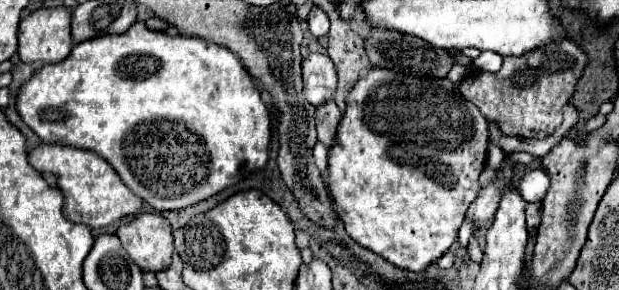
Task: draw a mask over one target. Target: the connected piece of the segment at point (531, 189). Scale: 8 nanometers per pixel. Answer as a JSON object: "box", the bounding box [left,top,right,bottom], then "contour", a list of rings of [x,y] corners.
{"box":[519,167,549,203],"contour":[[[543,167],[525,173],[519,181],[519,191],[521,191],[523,199],[529,203],[531,201],[541,203],[543,195],[547,193],[547,187],[549,187],[549,175],[547,175],[547,171],[543,171]]]}

